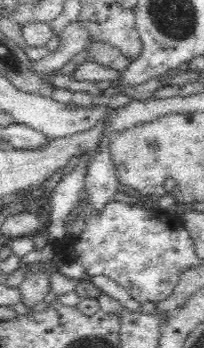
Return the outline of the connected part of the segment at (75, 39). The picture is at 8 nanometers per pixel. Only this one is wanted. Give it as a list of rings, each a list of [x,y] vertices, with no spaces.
[[[77,19],[74,22],[65,23],[59,30],[60,44],[54,52],[48,52],[44,58],[30,61],[29,69],[34,74],[44,75],[44,72],[60,70],[64,64],[68,64],[73,56],[84,51],[90,44],[90,36]]]

